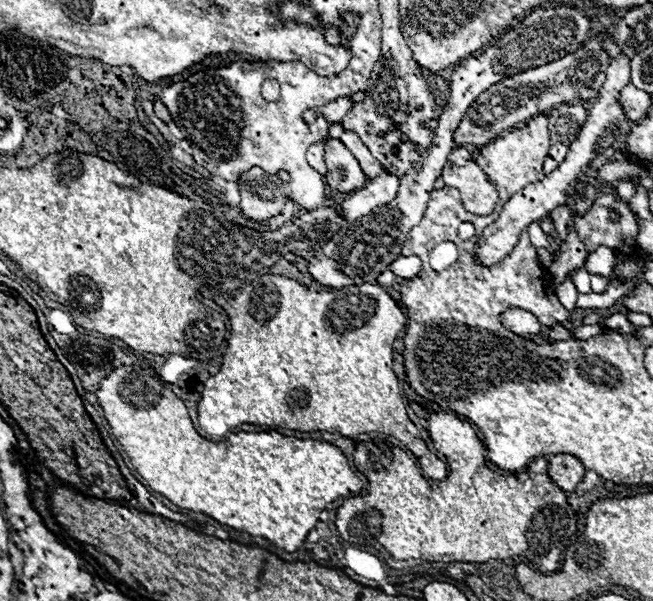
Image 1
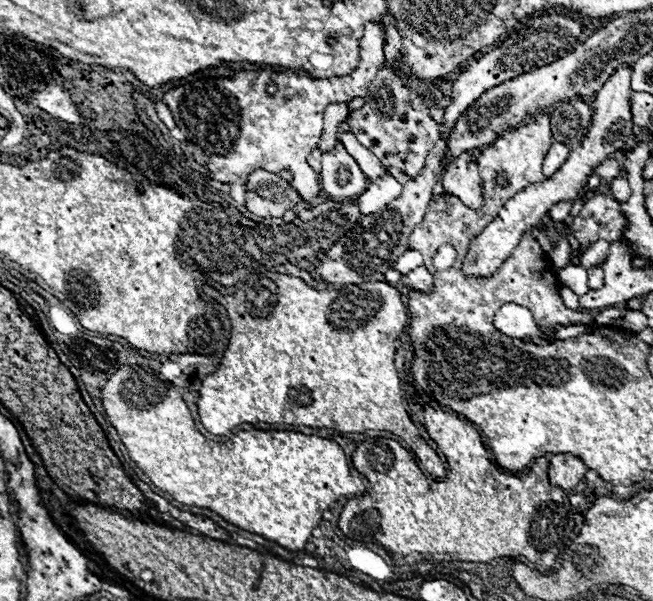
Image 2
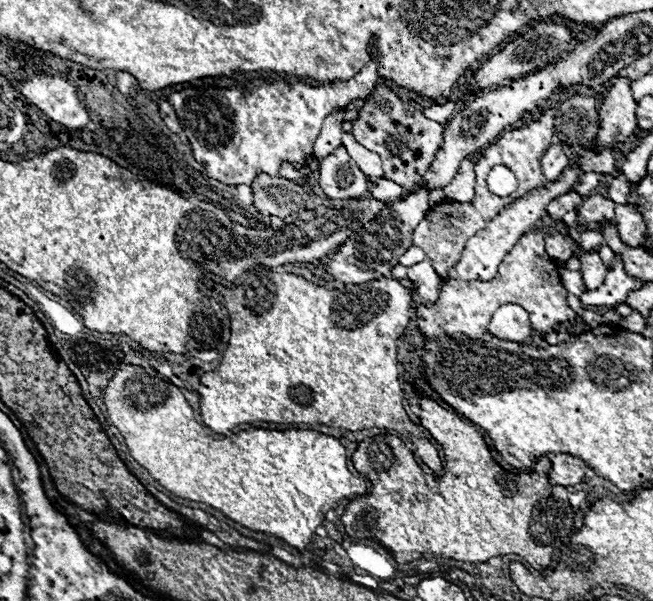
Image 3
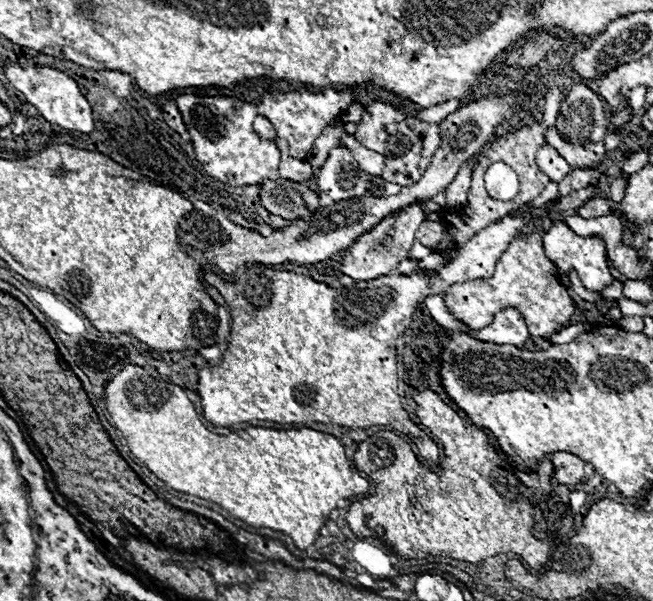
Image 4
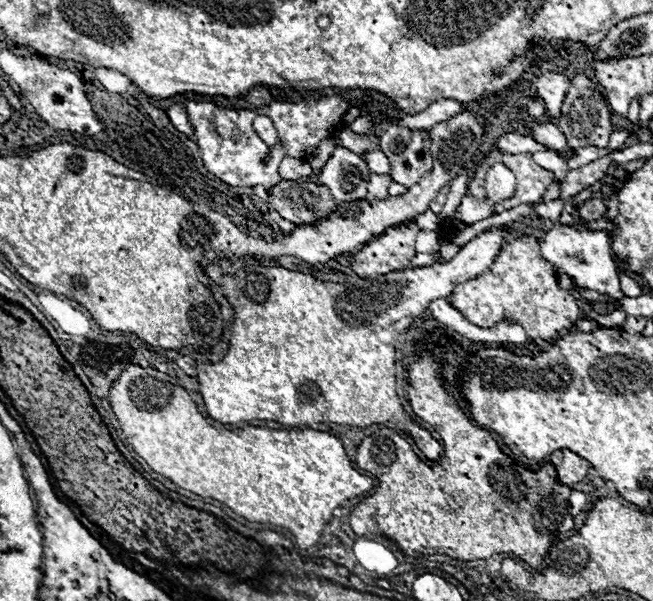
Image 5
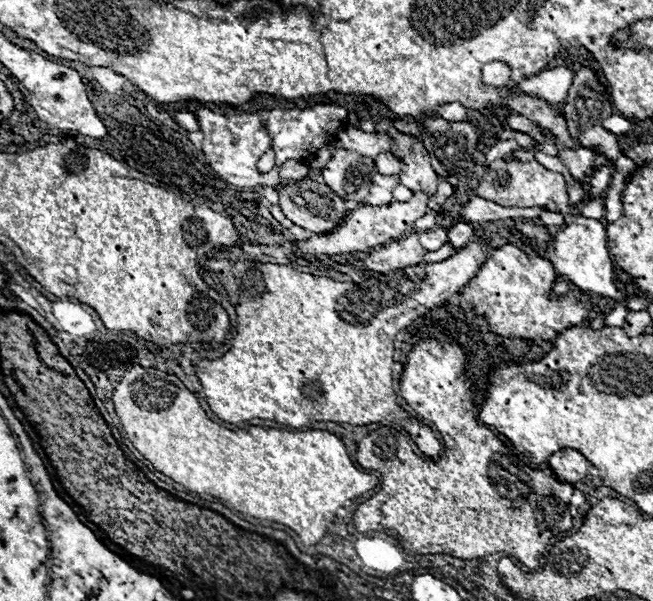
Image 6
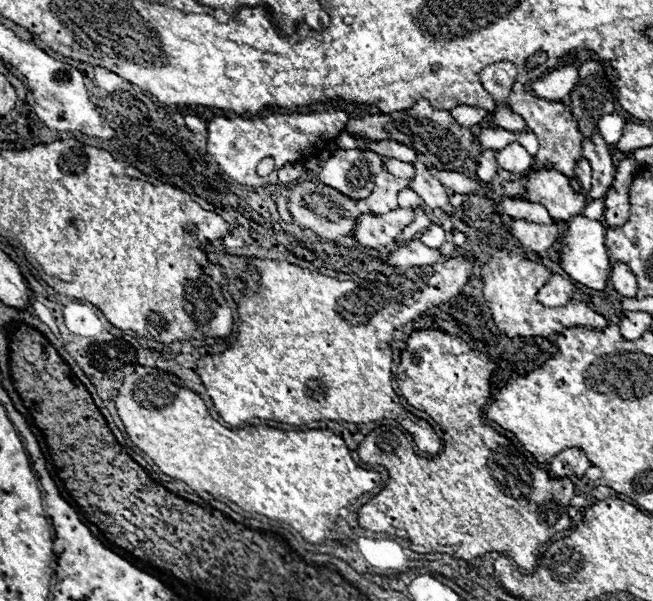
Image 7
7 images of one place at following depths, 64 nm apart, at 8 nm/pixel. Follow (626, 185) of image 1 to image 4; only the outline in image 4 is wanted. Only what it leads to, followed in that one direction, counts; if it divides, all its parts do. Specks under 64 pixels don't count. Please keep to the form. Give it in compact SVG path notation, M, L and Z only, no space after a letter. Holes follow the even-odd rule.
M616 178L616 180L610 184L610 200L614 200L616 204L622 202L622 198L624 198L624 188L626 188L626 178Z

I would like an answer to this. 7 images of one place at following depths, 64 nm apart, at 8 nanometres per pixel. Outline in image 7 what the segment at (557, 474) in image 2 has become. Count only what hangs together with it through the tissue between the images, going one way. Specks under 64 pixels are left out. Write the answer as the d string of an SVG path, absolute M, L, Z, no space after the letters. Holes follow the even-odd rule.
M570 448L560 452L560 456L556 456L554 460L550 460L550 470L548 474L552 478L564 478L564 476L584 476L586 470L590 466L590 460L584 456L584 452Z

